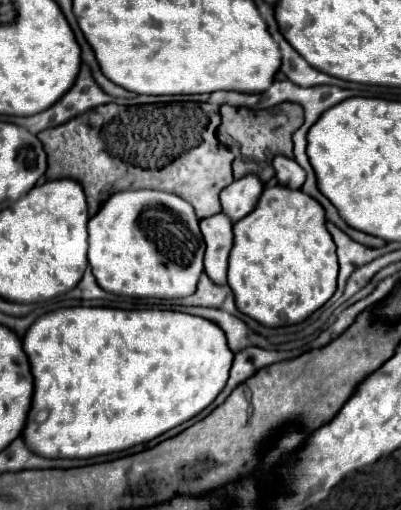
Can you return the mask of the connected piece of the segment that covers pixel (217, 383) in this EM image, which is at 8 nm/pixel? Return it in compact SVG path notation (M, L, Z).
M70 307L70 309L58 309L58 311L38 317L24 335L24 351L30 359L30 367L34 375L34 399L32 399L32 409L28 413L28 423L22 435L30 451L42 457L64 457L64 459L88 459L96 455L124 451L138 443L152 441L164 431L192 419L218 397L218 393L226 385L230 363L234 359L234 353L230 351L226 343L224 331L214 321L208 321L204 317L194 317L188 313L180 313L180 311L160 311L160 309L124 311L124 309L108 309L108 307Z

